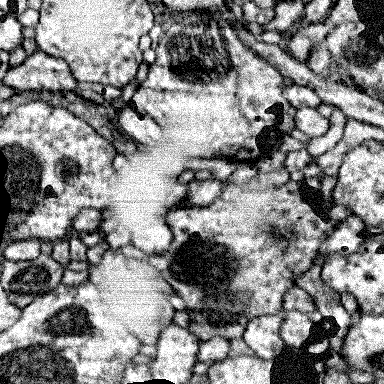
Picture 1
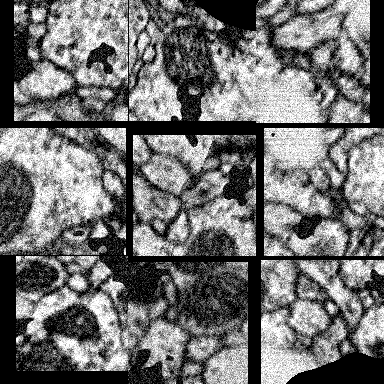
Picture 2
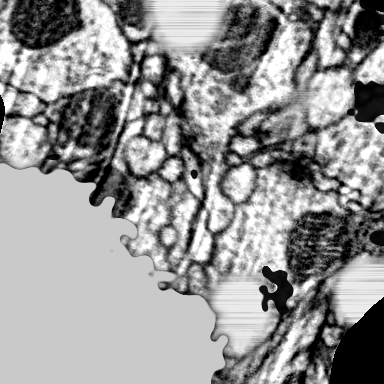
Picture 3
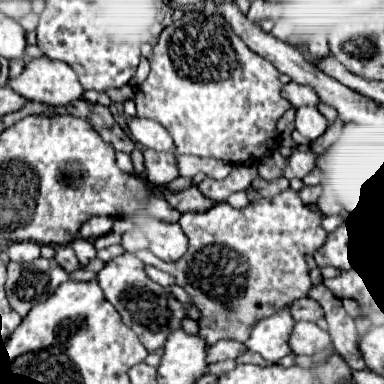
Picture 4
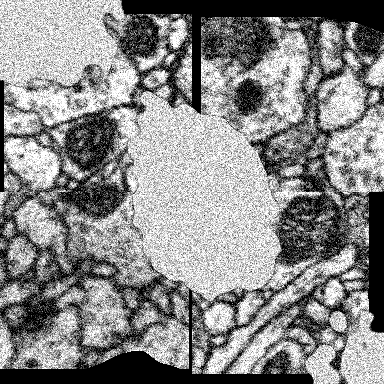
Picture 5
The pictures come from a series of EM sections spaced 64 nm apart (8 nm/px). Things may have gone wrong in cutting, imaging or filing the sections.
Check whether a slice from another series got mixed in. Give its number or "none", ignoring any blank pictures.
none

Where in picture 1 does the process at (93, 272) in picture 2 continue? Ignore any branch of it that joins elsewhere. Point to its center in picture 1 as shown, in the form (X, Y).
(94, 255)

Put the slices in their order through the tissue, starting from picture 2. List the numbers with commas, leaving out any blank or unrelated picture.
2, 1, 4, 5, 3

